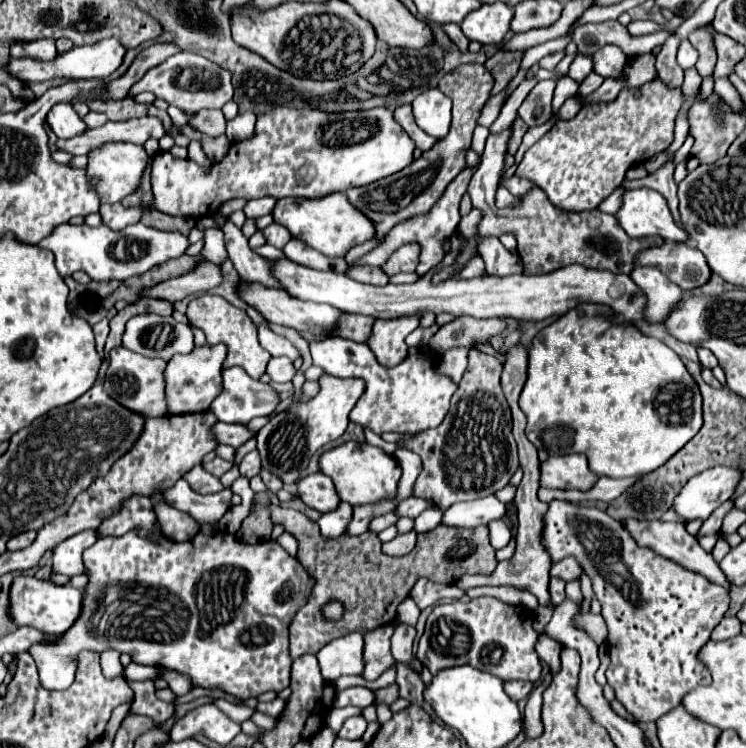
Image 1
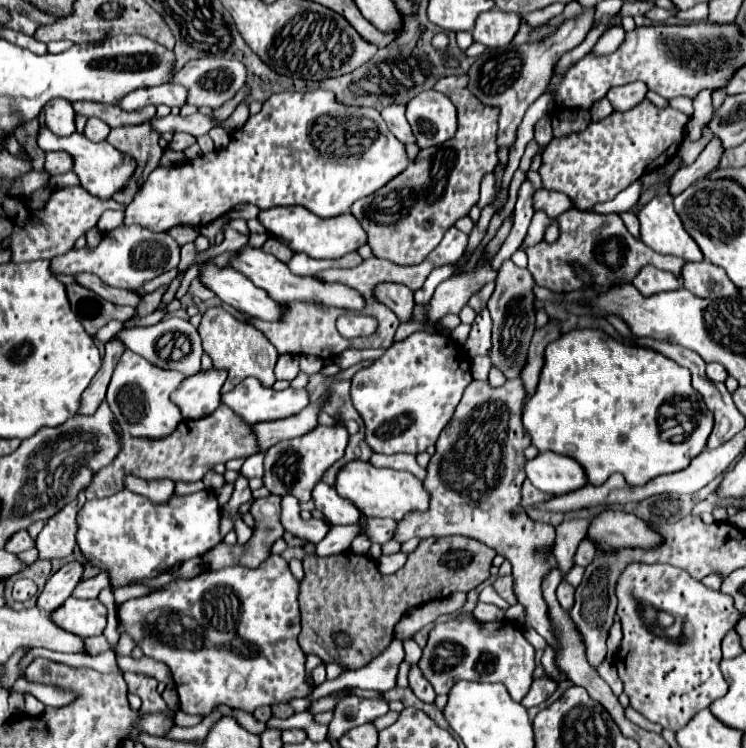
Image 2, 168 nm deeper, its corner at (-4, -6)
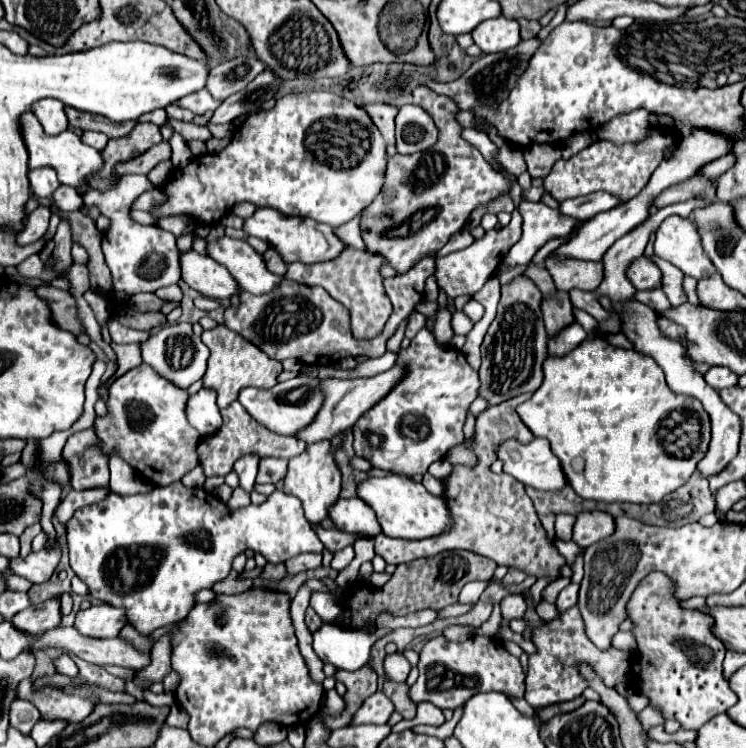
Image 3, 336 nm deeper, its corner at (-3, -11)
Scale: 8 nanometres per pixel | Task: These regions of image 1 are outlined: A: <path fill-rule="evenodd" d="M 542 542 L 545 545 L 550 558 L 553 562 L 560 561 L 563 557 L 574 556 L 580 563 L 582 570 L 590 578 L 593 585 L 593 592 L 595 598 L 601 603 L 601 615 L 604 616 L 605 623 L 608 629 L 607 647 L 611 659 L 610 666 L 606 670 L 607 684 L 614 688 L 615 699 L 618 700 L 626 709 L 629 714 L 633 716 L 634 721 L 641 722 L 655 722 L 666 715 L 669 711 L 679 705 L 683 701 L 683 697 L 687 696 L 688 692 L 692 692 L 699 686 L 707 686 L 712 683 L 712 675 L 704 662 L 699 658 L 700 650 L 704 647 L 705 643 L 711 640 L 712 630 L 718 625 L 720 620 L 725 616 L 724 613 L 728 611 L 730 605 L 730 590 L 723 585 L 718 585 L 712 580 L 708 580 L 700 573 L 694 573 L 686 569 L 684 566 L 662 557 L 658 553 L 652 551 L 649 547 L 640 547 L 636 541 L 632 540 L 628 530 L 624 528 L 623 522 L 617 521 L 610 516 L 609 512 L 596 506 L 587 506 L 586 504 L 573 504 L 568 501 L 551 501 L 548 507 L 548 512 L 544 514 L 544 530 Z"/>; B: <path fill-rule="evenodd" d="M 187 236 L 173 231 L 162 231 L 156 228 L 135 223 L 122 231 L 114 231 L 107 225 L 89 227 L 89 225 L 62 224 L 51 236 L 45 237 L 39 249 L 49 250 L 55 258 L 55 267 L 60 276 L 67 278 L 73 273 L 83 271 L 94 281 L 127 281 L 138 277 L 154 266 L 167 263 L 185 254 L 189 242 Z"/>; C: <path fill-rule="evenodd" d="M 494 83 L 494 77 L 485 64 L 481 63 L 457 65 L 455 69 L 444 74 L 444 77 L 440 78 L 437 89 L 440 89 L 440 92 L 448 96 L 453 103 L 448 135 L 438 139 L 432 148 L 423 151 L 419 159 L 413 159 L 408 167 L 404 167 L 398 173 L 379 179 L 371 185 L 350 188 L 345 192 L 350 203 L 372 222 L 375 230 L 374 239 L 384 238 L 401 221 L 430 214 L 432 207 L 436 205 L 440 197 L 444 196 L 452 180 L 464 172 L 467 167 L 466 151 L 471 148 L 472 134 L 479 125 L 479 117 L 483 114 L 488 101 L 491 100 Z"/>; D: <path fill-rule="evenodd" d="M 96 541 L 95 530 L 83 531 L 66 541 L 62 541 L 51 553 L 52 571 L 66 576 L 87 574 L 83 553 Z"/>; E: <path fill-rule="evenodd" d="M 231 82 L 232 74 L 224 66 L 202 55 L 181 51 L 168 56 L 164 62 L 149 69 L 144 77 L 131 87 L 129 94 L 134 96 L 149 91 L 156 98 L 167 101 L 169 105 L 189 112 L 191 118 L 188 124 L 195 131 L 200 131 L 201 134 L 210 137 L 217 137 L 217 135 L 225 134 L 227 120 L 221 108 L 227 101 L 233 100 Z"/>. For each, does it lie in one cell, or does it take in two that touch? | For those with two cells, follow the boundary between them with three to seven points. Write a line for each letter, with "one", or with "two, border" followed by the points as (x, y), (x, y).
A: one
B: one
C: one
D: one
E: two, border (220, 109), (204, 108), (190, 115)

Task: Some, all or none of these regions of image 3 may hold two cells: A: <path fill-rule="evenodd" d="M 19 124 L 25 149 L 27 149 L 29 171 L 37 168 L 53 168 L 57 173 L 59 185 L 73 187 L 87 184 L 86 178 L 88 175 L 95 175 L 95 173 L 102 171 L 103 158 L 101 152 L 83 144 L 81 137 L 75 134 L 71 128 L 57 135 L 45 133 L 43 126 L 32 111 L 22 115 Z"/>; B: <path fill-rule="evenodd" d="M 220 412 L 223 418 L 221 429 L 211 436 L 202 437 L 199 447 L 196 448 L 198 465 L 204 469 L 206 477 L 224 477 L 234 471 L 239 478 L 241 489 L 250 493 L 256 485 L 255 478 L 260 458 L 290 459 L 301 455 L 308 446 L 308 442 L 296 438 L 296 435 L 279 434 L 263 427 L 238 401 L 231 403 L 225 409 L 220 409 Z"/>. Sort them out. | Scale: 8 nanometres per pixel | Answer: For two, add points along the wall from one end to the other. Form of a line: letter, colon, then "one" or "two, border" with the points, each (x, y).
A: one
B: two, border (260, 457), (253, 452), (242, 455), (233, 464), (234, 470)

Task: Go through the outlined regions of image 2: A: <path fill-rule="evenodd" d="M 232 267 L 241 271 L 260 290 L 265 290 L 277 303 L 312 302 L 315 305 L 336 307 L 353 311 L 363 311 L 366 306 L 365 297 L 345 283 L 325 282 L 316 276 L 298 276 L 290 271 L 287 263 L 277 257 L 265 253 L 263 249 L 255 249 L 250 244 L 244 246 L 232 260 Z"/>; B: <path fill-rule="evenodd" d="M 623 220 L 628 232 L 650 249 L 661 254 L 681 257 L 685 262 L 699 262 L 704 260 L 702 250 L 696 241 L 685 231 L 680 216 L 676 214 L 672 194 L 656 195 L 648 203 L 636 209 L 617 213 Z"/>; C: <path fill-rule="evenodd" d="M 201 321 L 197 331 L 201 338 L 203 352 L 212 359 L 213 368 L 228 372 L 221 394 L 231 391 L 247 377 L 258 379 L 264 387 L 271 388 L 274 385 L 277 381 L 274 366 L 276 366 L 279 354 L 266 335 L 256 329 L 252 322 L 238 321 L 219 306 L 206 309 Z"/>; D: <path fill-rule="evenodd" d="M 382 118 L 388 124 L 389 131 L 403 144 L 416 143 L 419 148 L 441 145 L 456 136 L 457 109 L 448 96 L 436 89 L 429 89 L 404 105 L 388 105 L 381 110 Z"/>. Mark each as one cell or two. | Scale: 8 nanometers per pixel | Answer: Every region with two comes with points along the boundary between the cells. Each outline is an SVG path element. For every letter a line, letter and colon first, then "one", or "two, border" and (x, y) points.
A: one
B: two, border (636, 209), (638, 223), (639, 237)
C: one
D: two, border (405, 105), (406, 120), (417, 143)

